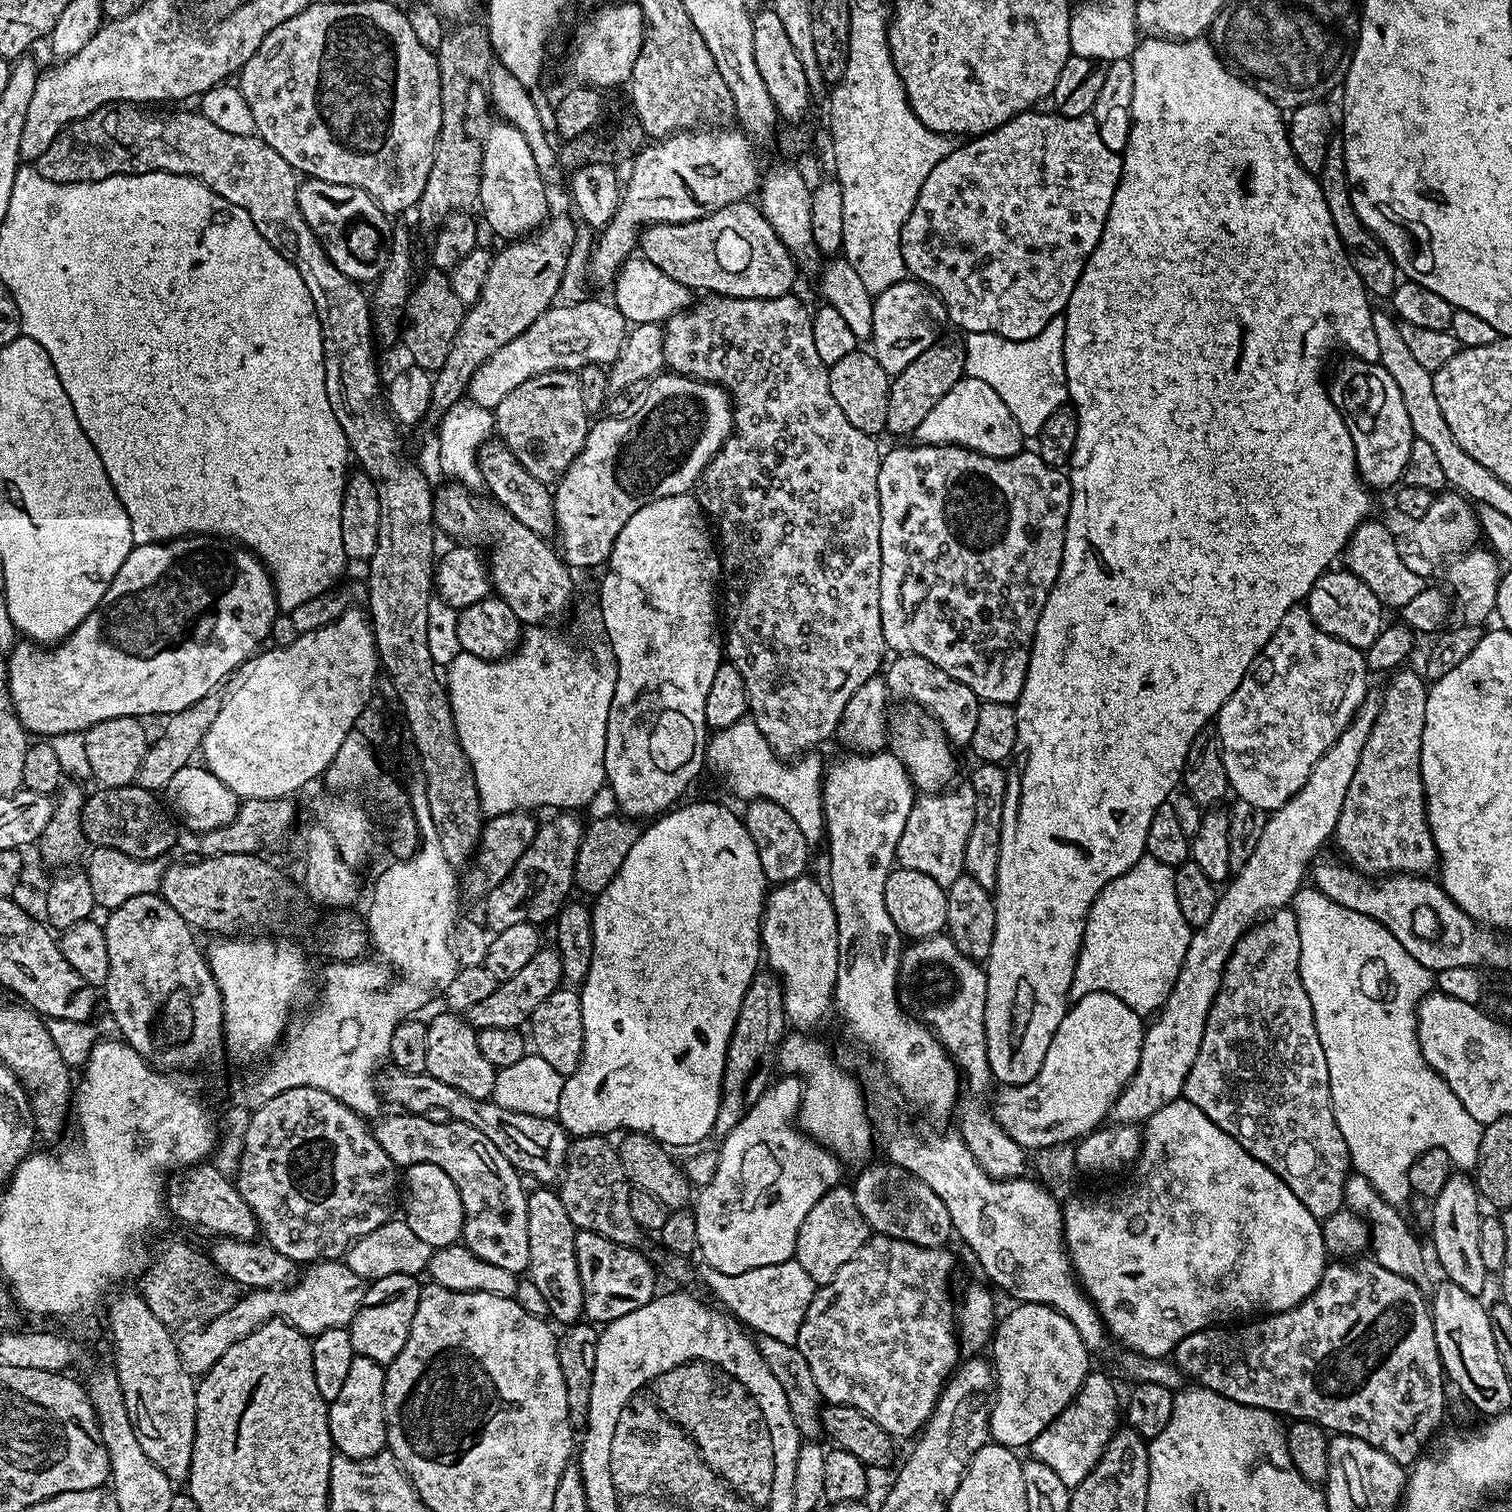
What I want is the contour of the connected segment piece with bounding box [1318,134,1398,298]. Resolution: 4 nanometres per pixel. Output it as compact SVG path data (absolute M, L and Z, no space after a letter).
M1333 134L1326 154L1326 166L1318 173L1320 189L1326 198L1326 206L1330 206L1330 218L1334 218L1334 230L1338 230L1338 238L1344 249L1348 251L1350 262L1354 270L1358 270L1358 278L1362 278L1364 289L1373 297L1384 296L1391 298L1398 285L1398 269L1394 258L1385 250L1384 241L1373 236L1363 224L1354 210L1354 202L1350 198L1348 189L1348 171L1344 161L1344 137Z

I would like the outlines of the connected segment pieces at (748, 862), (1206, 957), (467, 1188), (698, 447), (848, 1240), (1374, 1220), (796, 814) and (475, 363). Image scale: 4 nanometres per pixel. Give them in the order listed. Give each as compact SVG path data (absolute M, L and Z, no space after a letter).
M700 800L697 804L684 804L673 807L667 814L661 815L659 818L653 819L649 828L645 827L641 831L638 842L634 842L634 850L630 850L628 855L628 863L626 865L626 877L628 876L628 884L617 882L606 886L606 890L602 890L595 897L596 904L591 905L592 909L592 929L594 930L594 950L592 951L592 961L590 962L590 970L586 974L584 983L579 985L580 993L580 1009L586 1018L596 1016L596 1037L585 1039L584 1049L580 1055L580 1064L565 1079L564 1089L561 1094L561 1102L558 1113L558 1119L564 1131L569 1137L577 1138L581 1136L603 1136L607 1137L610 1132L616 1132L619 1128L624 1128L628 1132L641 1132L647 1136L652 1136L658 1143L667 1146L669 1149L688 1148L691 1144L696 1144L699 1140L704 1140L707 1136L713 1135L712 1127L716 1121L718 1114L718 1102L720 1101L720 1087L722 1086L722 1070L726 1062L726 1050L730 1042L730 1034L734 1030L734 1022L738 1018L738 1010L742 1006L742 998L746 994L746 990L750 986L750 982L758 975L759 964L762 964L762 945L760 943L760 926L764 918L764 909L766 907L766 881L762 874L762 862L758 862L758 850L754 846L754 840L750 838L750 834L746 830L743 819L739 815L736 816L728 808L723 808L720 804L711 804L708 800Z
M1369 694L1359 710L1354 714L1352 721L1338 734L1338 738L1318 758L1314 770L1310 770L1310 778L1298 790L1298 794L1290 797L1285 804L1277 808L1275 812L1267 817L1265 830L1262 838L1258 841L1258 846L1254 849L1254 854L1246 860L1246 866L1235 873L1234 878L1227 881L1228 889L1219 893L1216 901L1214 914L1210 914L1201 928L1195 929L1190 938L1190 946L1186 950L1186 958L1182 958L1182 966L1178 978L1174 982L1172 992L1167 1000L1164 1001L1163 1008L1159 1009L1157 1018L1153 1024L1147 1025L1142 1042L1142 1054L1138 1058L1138 1066L1130 1078L1130 1082L1124 1085L1124 1089L1118 1094L1118 1098L1112 1103L1111 1119L1118 1124L1143 1125L1162 1106L1170 1106L1170 1102L1181 1099L1186 1074L1190 1074L1190 1066L1194 1066L1194 1058L1198 1058L1198 1050L1202 1046L1202 1034L1206 1030L1206 1018L1210 1006L1220 989L1220 983L1224 977L1224 967L1232 957L1234 946L1246 933L1258 923L1261 918L1267 917L1276 911L1291 905L1293 896L1300 891L1306 880L1306 873L1310 865L1317 859L1320 847L1324 843L1333 839L1338 814L1342 814L1342 802L1346 802L1346 790L1350 790L1350 782L1354 778L1354 770L1358 770L1358 762L1362 758L1362 750L1366 750L1366 738L1370 738L1370 730L1374 730L1374 722L1380 713L1380 696Z
M396 1114L385 1120L377 1119L374 1124L376 1140L390 1154L390 1158L397 1166L409 1166L418 1163L433 1163L441 1167L450 1176L461 1195L464 1207L464 1230L462 1243L470 1249L482 1262L490 1262L493 1266L502 1266L502 1270L510 1270L517 1274L527 1273L530 1262L530 1234L526 1226L526 1206L528 1193L524 1192L521 1173L507 1160L479 1130L474 1126L466 1126L462 1122L451 1118L429 1118L424 1114Z
M661 374L647 385L649 396L641 411L631 421L632 429L624 441L612 440L613 421L603 418L592 429L587 429L580 453L564 471L554 488L555 527L564 541L558 544L564 563L573 570L596 568L612 555L612 547L626 522L650 502L658 498L670 498L691 493L700 479L702 470L714 458L714 454L733 435L733 403L719 384L707 384L692 376Z
M837 1186L822 1194L822 1198L814 1202L810 1214L806 1214L806 1222L802 1222L798 1230L794 1258L802 1264L817 1286L829 1284L838 1274L838 1270L842 1270L842 1266L846 1266L846 1262L850 1262L856 1257L858 1250L862 1250L870 1235L869 1226L858 1210L852 1188L844 1187Z
M1351 1173L1344 1184L1344 1205L1363 1220L1369 1230L1369 1247L1372 1258L1380 1266L1399 1274L1407 1280L1423 1283L1426 1260L1419 1240L1404 1220L1399 1209L1386 1202L1361 1175Z
M751 718L742 719L729 728L717 731L711 737L706 753L711 767L713 764L724 775L734 795L741 796L744 802L778 802L778 806L782 806L782 810L786 810L786 814L798 822L798 830L802 830L806 842L816 846L819 840L821 843L824 832L822 781L826 768L823 763L820 765L818 757L812 755L816 754L805 755L795 762L785 762L773 752Z
M555 216L549 217L529 236L507 243L510 245L493 255L479 297L465 311L446 362L433 377L431 411L444 413L461 401L474 370L491 354L524 333L542 313L548 311L555 301L553 299L557 299L578 228L568 217Z

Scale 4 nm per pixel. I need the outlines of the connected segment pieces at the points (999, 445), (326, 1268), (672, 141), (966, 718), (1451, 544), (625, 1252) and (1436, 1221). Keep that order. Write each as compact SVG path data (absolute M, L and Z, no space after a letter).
M969 376L961 378L945 396L940 397L930 414L918 422L914 436L921 444L957 444L960 448L969 448L999 460L1017 456L1026 444L1018 422L1014 422L1002 398L998 398L986 382Z
M321 1260L318 1264L305 1267L295 1282L281 1289L258 1288L249 1291L237 1300L233 1308L226 1310L226 1314L218 1314L218 1318L206 1325L179 1333L175 1343L182 1366L193 1378L203 1376L215 1366L218 1358L222 1358L222 1354L226 1354L226 1350L230 1350L234 1342L246 1338L246 1334L261 1328L267 1320L287 1320L309 1338L331 1328L351 1325L356 1311L360 1309L360 1303L364 1301L365 1287L364 1279L354 1274L347 1263Z
M677 130L670 136L657 139L641 148L631 161L632 173L623 185L620 194L620 208L614 218L599 233L590 255L590 276L600 284L611 285L625 260L633 255L638 244L641 226L649 224L681 224L694 222L698 218L713 216L722 206L730 206L739 200L748 200L759 189L762 168L756 165L753 141L743 131L700 132L704 130Z
M909 652L893 655L887 661L882 675L888 687L888 695L893 701L908 700L904 702L911 702L923 708L943 728L950 745L971 745L982 701L976 697L974 690L970 690L970 686L962 686L962 682L950 678L946 670L938 670L934 662L929 662L926 658Z
M1455 490L1439 493L1433 499L1430 510L1426 510L1422 518L1411 521L1407 526L1409 528L1404 533L1396 536L1398 558L1402 558L1403 564L1408 569L1414 570L1414 574L1425 578L1431 577L1431 572L1440 563L1443 565L1449 558L1471 549L1482 536L1481 526L1477 520L1477 509L1467 496L1462 496Z
M577 1231L574 1250L578 1258L578 1278L582 1282L584 1316L593 1325L603 1326L646 1306L657 1295L658 1272L653 1261L636 1252L635 1247L620 1245L596 1233Z
M1454 1174L1442 1186L1442 1190L1437 1194L1435 1200L1431 1201L1432 1208L1432 1248L1436 1251L1436 1260L1444 1267L1444 1276L1452 1280L1466 1294L1480 1296L1483 1293L1484 1279L1489 1279L1490 1273L1486 1266L1482 1266L1482 1257L1478 1251L1478 1226L1482 1219L1482 1201L1477 1193L1473 1177L1468 1174Z

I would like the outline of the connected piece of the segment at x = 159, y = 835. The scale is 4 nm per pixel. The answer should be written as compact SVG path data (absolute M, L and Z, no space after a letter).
M139 784L126 787L104 788L87 797L84 806L85 839L95 847L116 849L138 860L156 860L166 856L176 842L176 826L165 806L158 800L155 791L144 789Z

